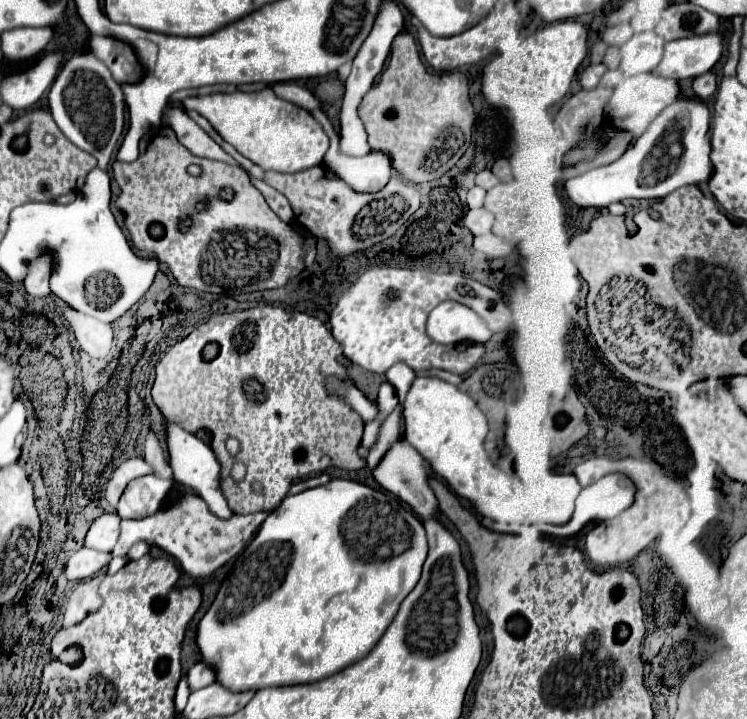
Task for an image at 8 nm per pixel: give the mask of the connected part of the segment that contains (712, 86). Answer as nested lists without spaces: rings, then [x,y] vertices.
[[[706,72],[706,74],[698,76],[698,78],[694,78],[692,88],[694,88],[696,96],[700,96],[702,100],[708,100],[708,98],[716,92],[716,88],[718,88],[716,74],[714,74],[714,72]]]

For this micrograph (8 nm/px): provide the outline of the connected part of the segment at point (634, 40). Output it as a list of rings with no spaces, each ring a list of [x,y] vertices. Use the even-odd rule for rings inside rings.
[[[642,32],[632,36],[620,46],[620,72],[626,76],[650,72],[662,60],[664,40],[652,32]]]

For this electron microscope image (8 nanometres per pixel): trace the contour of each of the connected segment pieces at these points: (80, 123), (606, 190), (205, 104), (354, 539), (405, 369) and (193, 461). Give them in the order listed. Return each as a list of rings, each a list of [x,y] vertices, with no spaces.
[[[90,50],[74,52],[60,68],[52,88],[48,92],[48,108],[62,130],[62,134],[78,148],[90,152],[102,170],[108,170],[114,148],[122,136],[124,124],[124,92],[122,86],[112,78],[110,70]]]
[[[678,94],[670,106],[666,106],[646,128],[646,132],[612,164],[592,168],[576,178],[566,180],[564,192],[572,204],[578,208],[606,208],[612,202],[622,202],[626,198],[666,198],[670,192],[678,190],[686,184],[698,184],[706,182],[712,174],[710,164],[710,144],[708,144],[708,124],[710,124],[710,112],[706,102],[686,98]]]
[[[264,88],[260,92],[196,96],[186,98],[182,104],[186,110],[202,114],[218,130],[218,134],[222,134],[222,138],[226,138],[240,154],[258,164],[262,170],[298,172],[318,166],[330,144],[322,126],[314,122],[308,110],[278,98],[272,88]]]
[[[330,480],[326,486],[288,496],[236,558],[232,572],[222,580],[216,598],[200,618],[196,646],[202,662],[212,664],[216,682],[232,692],[310,684],[332,676],[362,660],[376,646],[402,600],[416,586],[424,560],[424,526],[410,510],[404,510],[394,494],[372,490],[354,480]]]
[[[398,362],[398,364],[394,364],[394,366],[386,372],[386,378],[388,378],[388,382],[396,388],[396,396],[399,402],[403,403],[406,398],[406,392],[410,390],[410,386],[412,386],[412,382],[414,382],[414,378],[416,378],[416,372],[410,370],[408,364]]]
[[[166,418],[166,446],[168,446],[168,464],[174,472],[174,480],[178,484],[182,484],[184,488],[192,488],[196,494],[200,494],[208,508],[222,520],[230,518],[232,512],[226,506],[226,500],[220,492],[220,464],[214,456],[214,452],[202,442],[198,440],[194,434],[186,432],[184,428],[180,428],[176,422]]]

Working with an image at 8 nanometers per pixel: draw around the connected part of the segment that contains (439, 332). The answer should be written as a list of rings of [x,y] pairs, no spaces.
[[[458,302],[438,304],[426,322],[426,334],[434,342],[458,344],[458,342],[478,342],[490,340],[492,330],[466,306]]]

